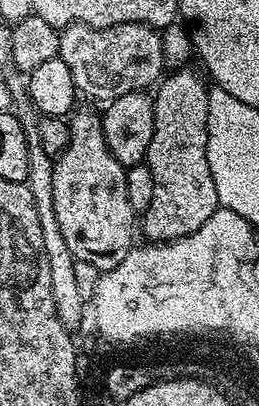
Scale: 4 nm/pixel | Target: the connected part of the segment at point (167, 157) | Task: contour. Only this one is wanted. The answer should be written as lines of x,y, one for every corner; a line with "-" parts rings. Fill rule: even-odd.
186,68
175,69
178,70
175,74
167,73
165,77
157,83
156,89
152,94
154,100
154,131
152,132
152,144
148,144
145,165
150,167
150,171
154,177
154,187
152,188
152,204
148,204
148,208
141,211
140,214
141,233
143,230
143,232
150,237
147,239
149,239
151,243
175,242
178,238
188,236
192,232
196,232
196,228
200,228
200,224
204,224
204,220
208,220
208,216
212,216
212,212
216,212
220,209
218,205
218,197
216,196
216,180
212,180
212,168
208,168
208,156
206,155
206,145
208,144
208,96
210,95
208,82
197,69
195,69
196,71
182,69

